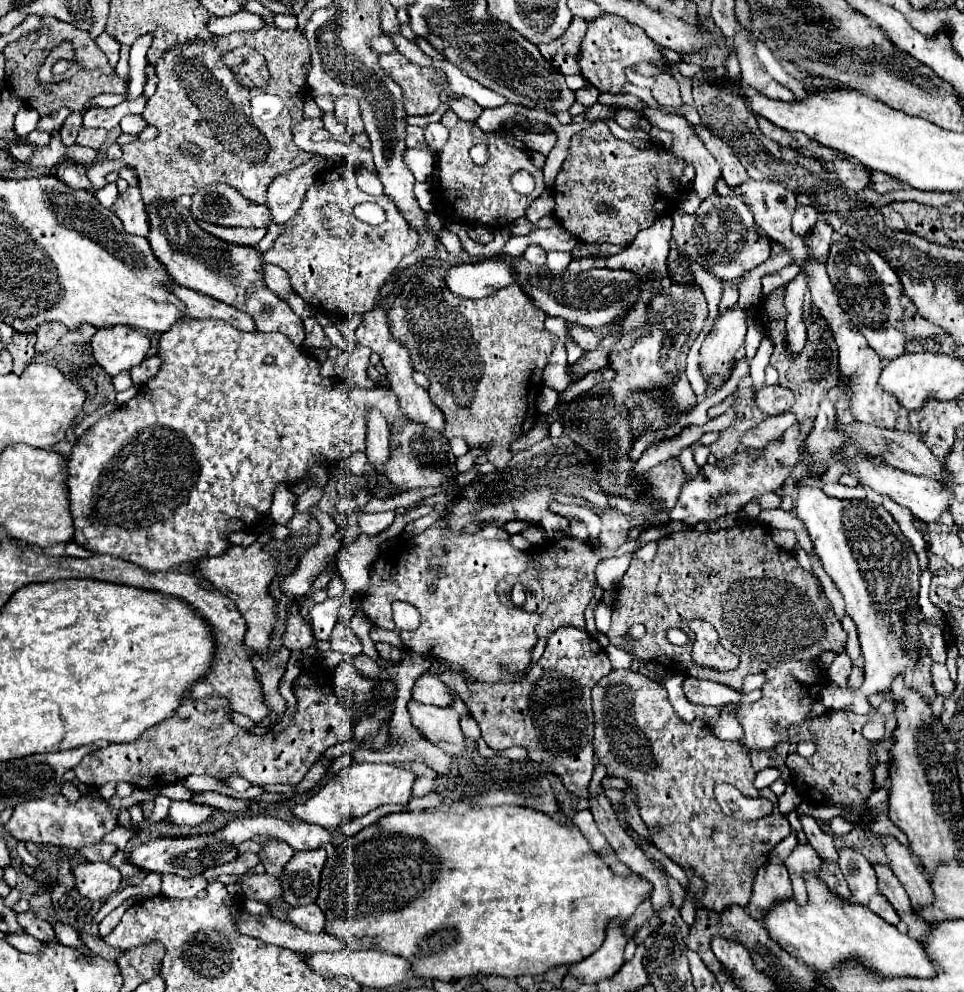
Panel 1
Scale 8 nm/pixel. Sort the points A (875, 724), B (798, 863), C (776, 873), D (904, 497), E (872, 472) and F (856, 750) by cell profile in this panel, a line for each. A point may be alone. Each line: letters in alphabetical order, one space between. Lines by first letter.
A
B
C
D E
F

